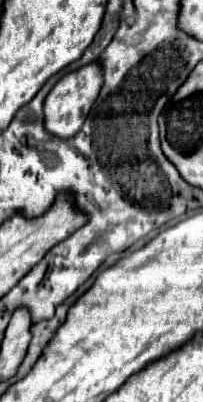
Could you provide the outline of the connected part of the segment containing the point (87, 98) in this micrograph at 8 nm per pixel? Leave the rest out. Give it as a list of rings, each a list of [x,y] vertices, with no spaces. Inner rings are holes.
[[[98,62],[86,64],[76,72],[66,74],[46,96],[44,100],[44,128],[46,132],[58,136],[60,140],[68,140],[72,136],[76,136],[94,104],[94,100],[98,98],[98,92],[102,88],[102,68]]]

